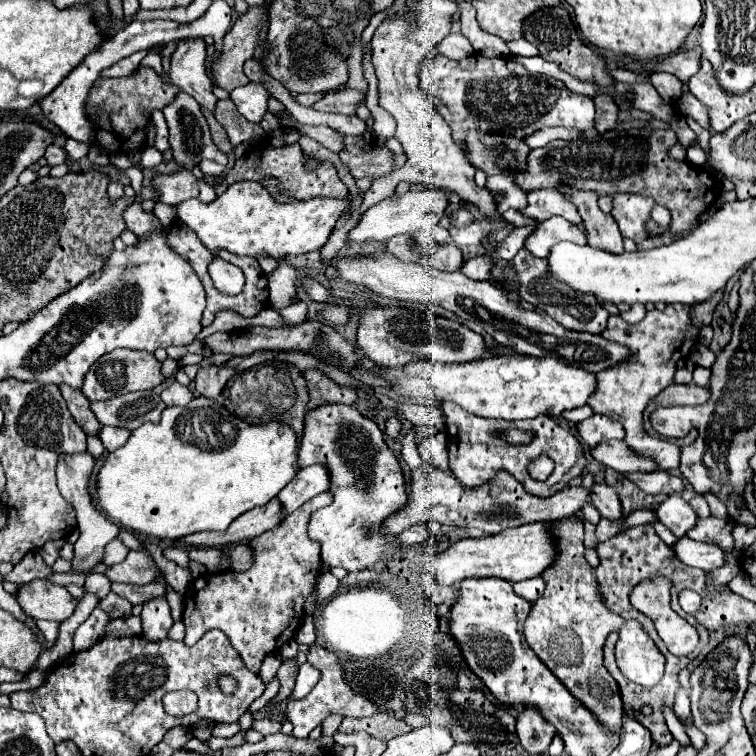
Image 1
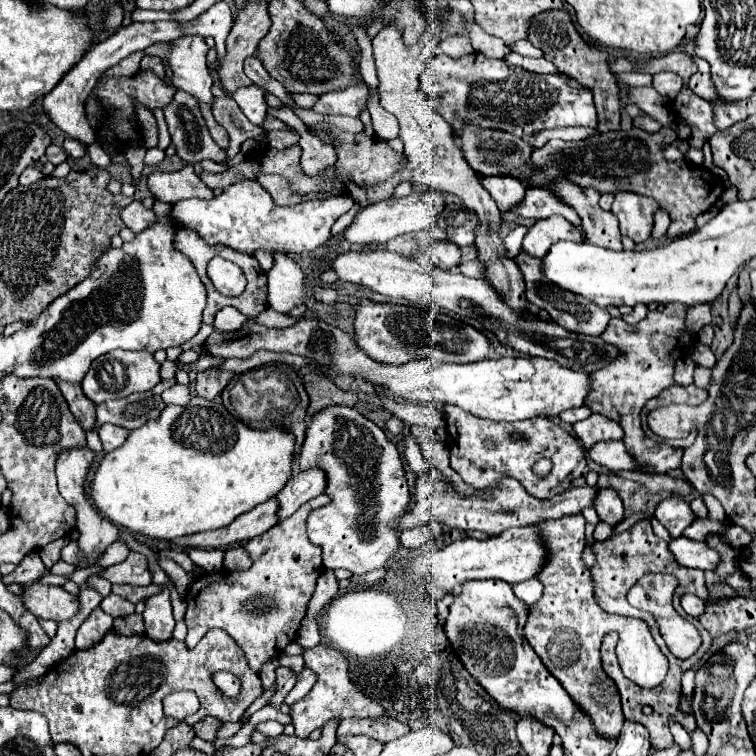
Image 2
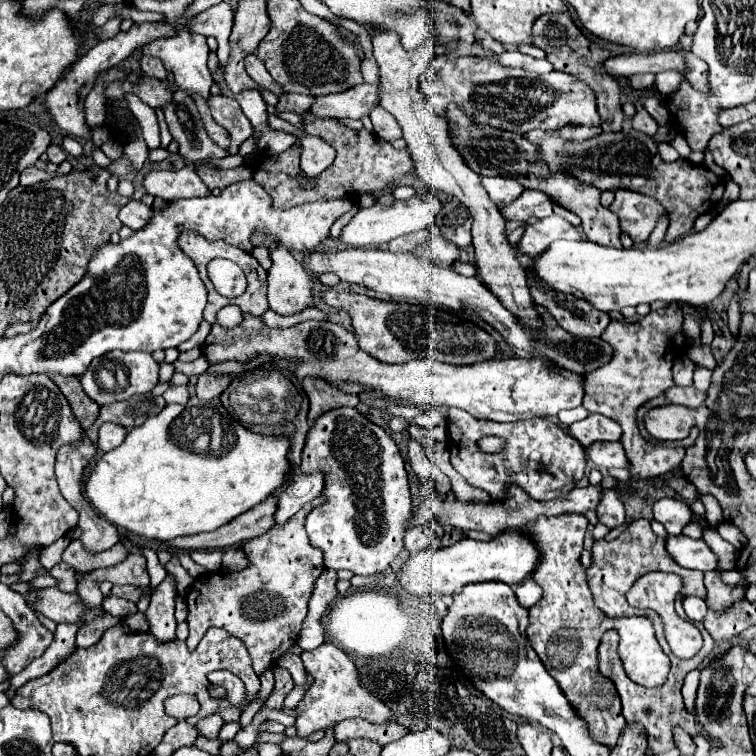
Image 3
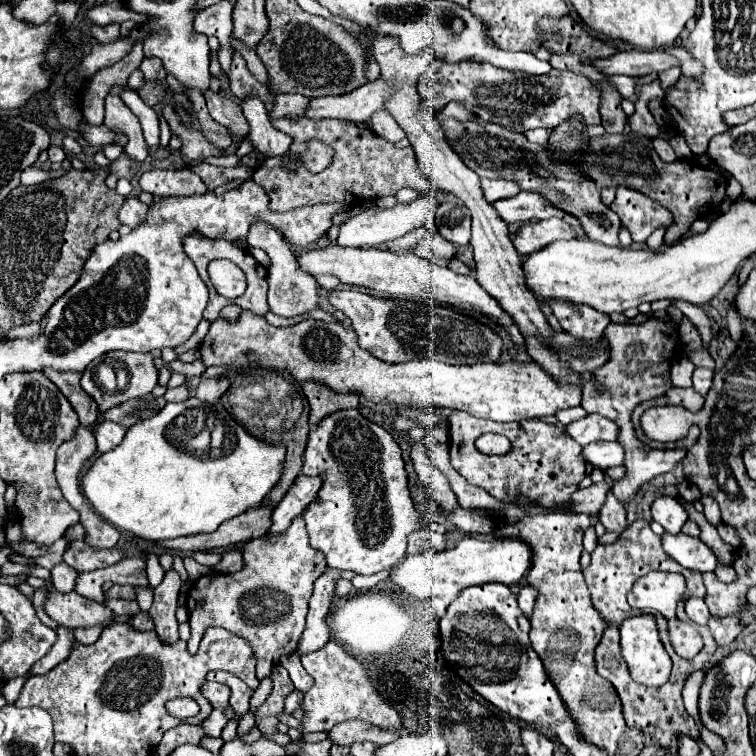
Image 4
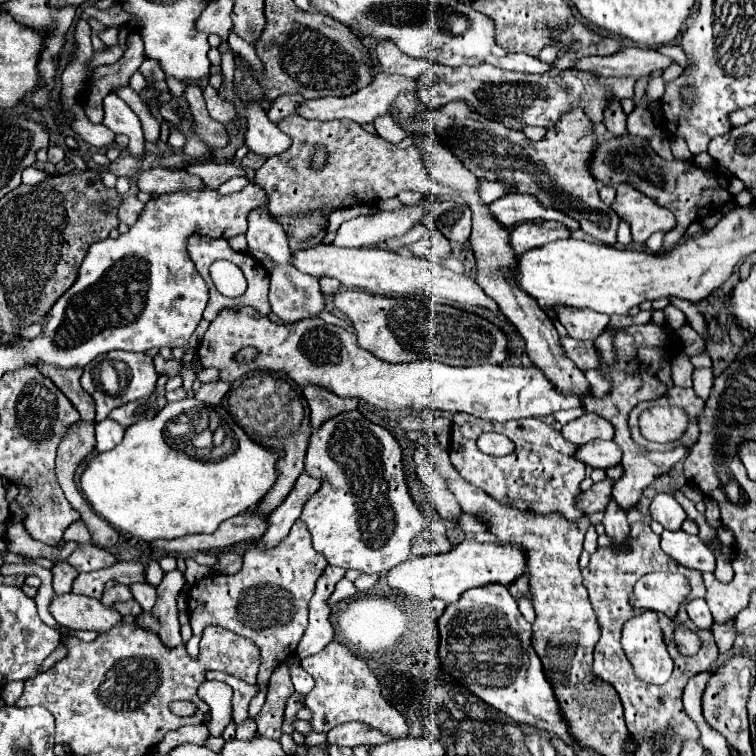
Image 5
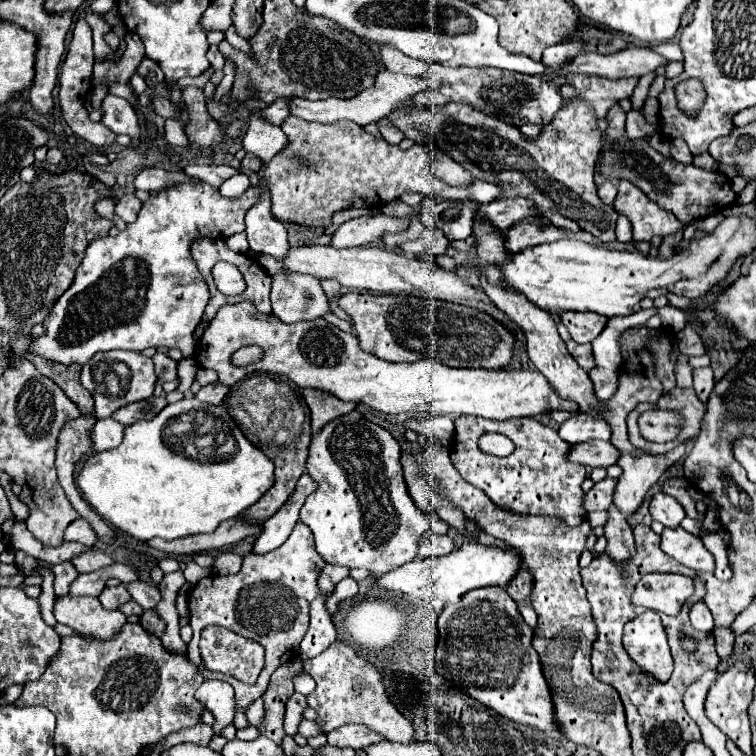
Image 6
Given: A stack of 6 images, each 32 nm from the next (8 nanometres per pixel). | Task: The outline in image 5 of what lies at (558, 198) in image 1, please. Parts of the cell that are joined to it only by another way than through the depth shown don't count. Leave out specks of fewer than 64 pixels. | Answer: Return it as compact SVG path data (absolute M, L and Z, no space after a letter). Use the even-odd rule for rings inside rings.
M520 194L502 196L496 202L488 204L488 210L496 218L496 222L504 228L510 228L518 222L526 222L526 220L532 220L532 218L556 220L556 222L568 226L570 230L580 228L574 218L564 216L562 212L556 212L552 208L540 208L540 204L536 204L536 200L532 200L532 196L520 196Z

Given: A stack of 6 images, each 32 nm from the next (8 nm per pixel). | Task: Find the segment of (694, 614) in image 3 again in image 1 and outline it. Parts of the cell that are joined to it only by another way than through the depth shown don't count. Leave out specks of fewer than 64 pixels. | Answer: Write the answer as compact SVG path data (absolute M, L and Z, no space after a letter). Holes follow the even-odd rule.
M680 592L680 606L686 614L696 614L702 606L702 598L696 592Z

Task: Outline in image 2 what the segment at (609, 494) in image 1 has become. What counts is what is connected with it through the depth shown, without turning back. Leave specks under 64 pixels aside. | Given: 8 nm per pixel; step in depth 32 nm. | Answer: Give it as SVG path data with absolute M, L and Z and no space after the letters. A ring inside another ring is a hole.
M600 488L600 496L596 498L596 512L602 522L616 526L624 520L624 506L614 488Z

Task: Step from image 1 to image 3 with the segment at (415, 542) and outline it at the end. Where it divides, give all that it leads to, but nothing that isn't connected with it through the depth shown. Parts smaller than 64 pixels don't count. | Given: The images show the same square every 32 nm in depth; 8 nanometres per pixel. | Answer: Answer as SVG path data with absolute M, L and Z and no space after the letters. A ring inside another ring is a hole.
M416 526L416 528L412 528L408 532L408 536L404 538L404 544L406 544L406 550L410 554L418 554L420 550L426 550L430 546L442 546L440 538L428 526Z

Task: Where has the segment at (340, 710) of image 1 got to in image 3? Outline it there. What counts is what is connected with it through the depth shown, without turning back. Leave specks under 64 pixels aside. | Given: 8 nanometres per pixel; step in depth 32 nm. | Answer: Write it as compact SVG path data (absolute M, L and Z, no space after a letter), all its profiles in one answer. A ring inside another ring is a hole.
M324 644L312 652L302 652L302 662L306 672L314 678L314 684L308 688L306 696L296 706L298 710L296 728L300 738L306 738L316 730L328 730L346 718L364 718L374 724L396 722L394 712L382 700L378 700L370 692L370 688L366 688L356 662L348 654L344 654L344 650L340 650L338 646Z

